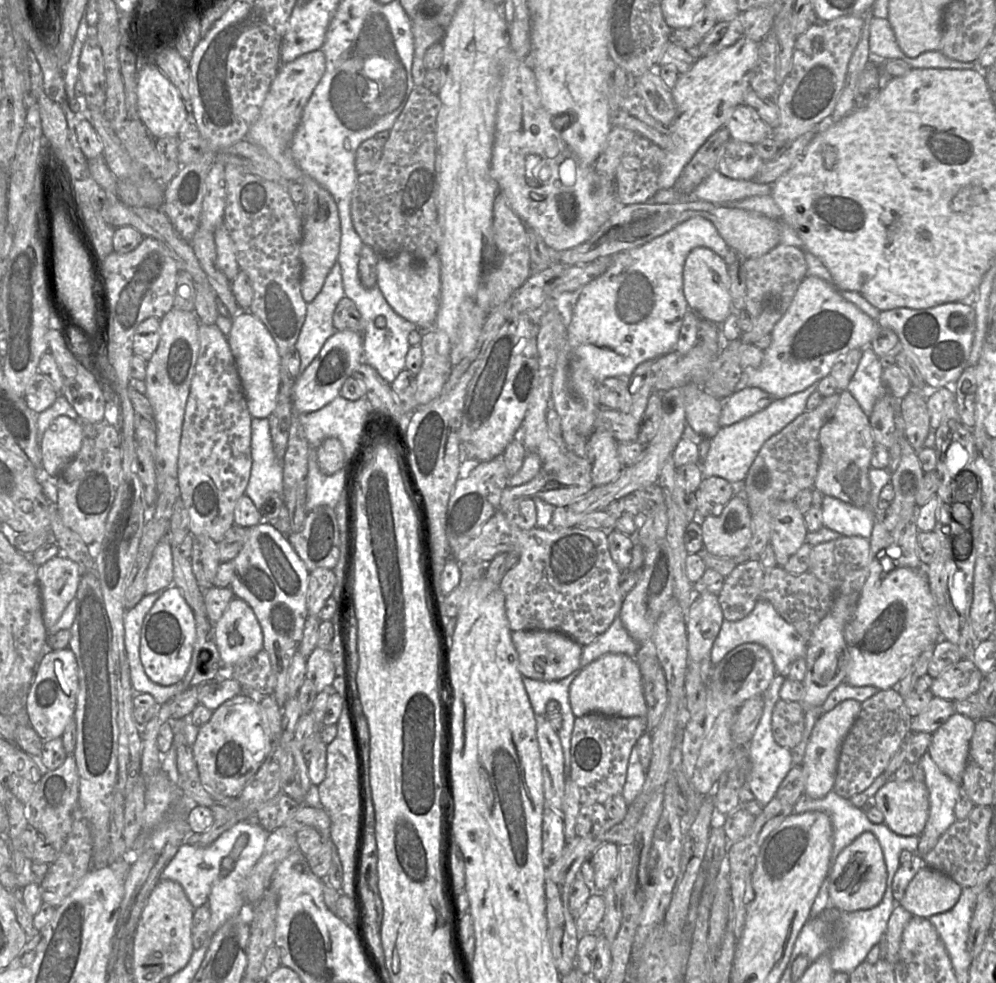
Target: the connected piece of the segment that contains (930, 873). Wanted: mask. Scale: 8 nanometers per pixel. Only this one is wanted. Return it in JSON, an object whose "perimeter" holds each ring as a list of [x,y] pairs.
{"perimeter":[[[924,866],[911,880],[898,905],[913,916],[929,918],[952,909],[961,890],[952,878]]]}

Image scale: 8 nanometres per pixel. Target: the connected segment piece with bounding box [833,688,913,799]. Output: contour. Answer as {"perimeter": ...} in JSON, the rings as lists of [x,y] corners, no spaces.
{"perimeter":[[[896,688],[878,691],[871,698],[861,702],[859,715],[841,747],[833,788],[836,794],[850,799],[866,790],[883,774],[901,743],[912,733],[912,718]]]}

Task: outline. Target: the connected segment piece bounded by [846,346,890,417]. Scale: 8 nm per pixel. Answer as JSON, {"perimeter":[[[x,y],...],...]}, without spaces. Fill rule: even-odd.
{"perimeter":[[[870,346],[863,349],[858,367],[848,384],[848,390],[869,417],[875,403],[890,394],[882,382],[883,367]]]}

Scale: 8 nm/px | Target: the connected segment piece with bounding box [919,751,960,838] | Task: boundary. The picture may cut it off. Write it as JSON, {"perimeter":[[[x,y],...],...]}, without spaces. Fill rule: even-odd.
{"perimeter":[[[928,751],[919,763],[929,792],[929,816],[921,836],[940,838],[956,821],[954,808],[960,796],[960,784],[940,771]]]}

